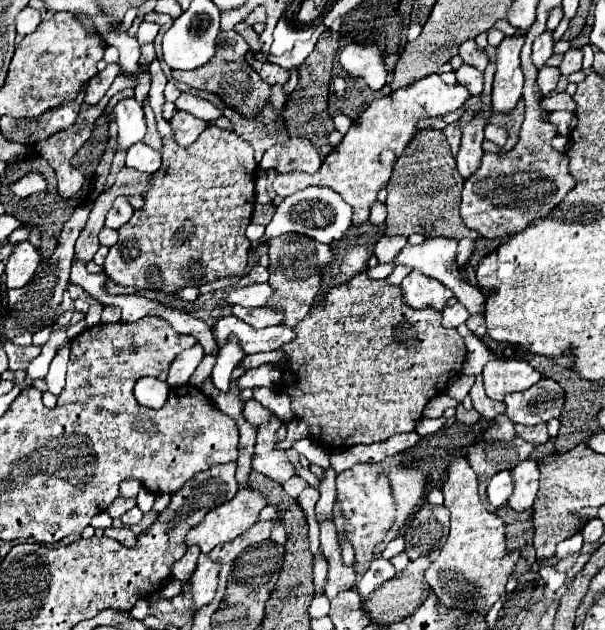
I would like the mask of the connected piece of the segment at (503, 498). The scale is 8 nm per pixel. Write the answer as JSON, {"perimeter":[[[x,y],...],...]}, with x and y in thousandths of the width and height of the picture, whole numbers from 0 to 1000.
{"perimeter":[[[831,746],[808,762],[805,784],[808,784],[808,797],[815,803],[821,803],[821,806],[831,803],[845,790],[845,781],[848,781],[848,756],[841,746]]]}

